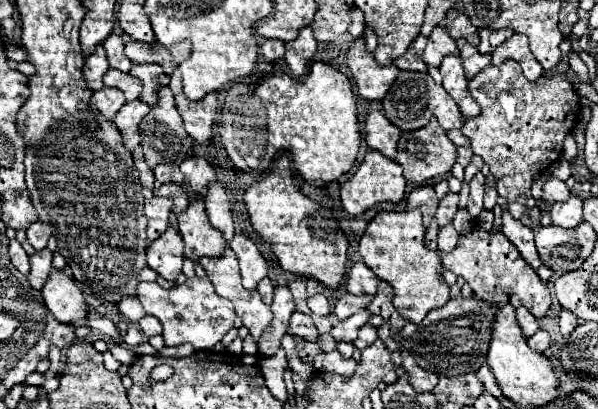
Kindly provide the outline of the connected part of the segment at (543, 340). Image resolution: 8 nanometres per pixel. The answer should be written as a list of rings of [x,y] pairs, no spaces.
[[[539,329],[533,337],[529,337],[529,339],[527,339],[527,343],[529,343],[529,347],[531,347],[533,351],[543,353],[543,351],[549,347],[549,333],[547,333],[547,331],[543,331],[543,329]]]

